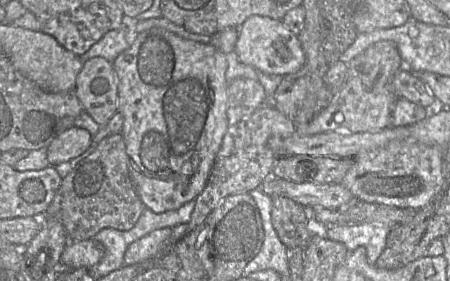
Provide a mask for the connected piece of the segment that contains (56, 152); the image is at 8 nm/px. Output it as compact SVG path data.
M75 125L63 131L47 146L50 166L69 161L83 154L90 146L92 136L88 130Z

